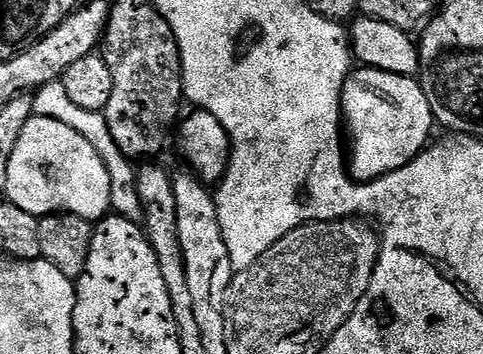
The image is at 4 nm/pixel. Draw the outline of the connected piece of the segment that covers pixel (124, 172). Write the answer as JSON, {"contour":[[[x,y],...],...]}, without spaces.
{"contour":[[[62,80],[50,82],[42,86],[34,93],[32,99],[32,113],[38,118],[55,119],[65,123],[69,127],[83,134],[94,146],[101,158],[108,165],[111,178],[111,202],[112,209],[122,218],[129,219],[131,222],[139,222],[141,218],[140,191],[137,183],[137,172],[128,159],[124,158],[123,153],[117,148],[116,141],[113,140],[112,133],[109,132],[108,120],[102,111],[89,110],[78,107],[69,97],[69,92],[65,89]]]}

